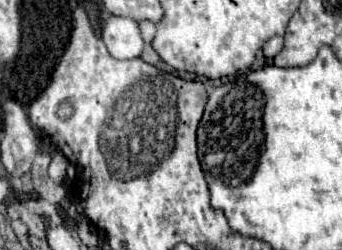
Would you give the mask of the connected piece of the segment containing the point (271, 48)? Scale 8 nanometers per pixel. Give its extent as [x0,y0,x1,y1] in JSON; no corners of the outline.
[263,37,283,59]

